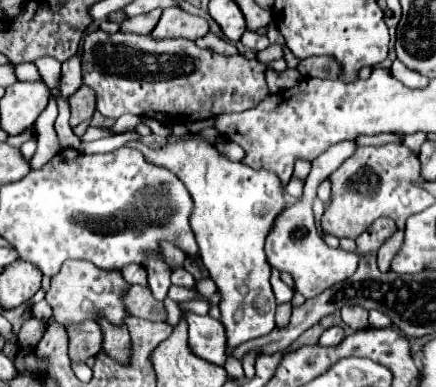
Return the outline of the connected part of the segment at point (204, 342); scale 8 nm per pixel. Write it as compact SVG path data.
M184 313L190 335L190 349L196 357L214 365L226 363L226 335L224 325L218 319L202 317L196 313Z

